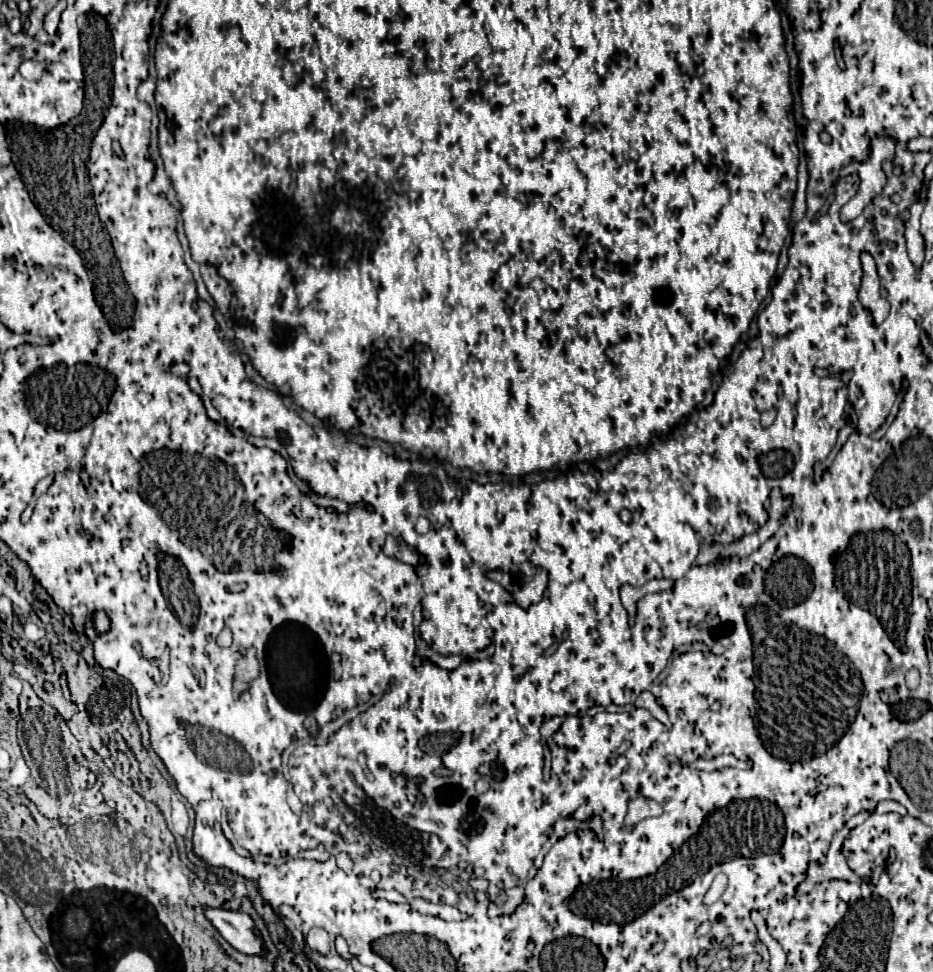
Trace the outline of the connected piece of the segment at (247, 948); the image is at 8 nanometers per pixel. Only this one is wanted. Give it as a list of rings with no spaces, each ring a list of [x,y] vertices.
[[[207,908],[205,916],[219,930],[219,934],[239,952],[251,956],[263,956],[263,938],[255,932],[255,922],[249,914],[231,912],[231,910],[213,910]]]

